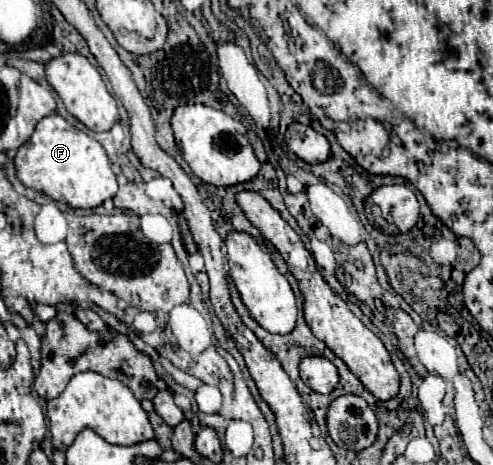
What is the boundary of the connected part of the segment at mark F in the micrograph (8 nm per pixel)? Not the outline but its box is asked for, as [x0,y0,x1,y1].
[17,114,117,208]

